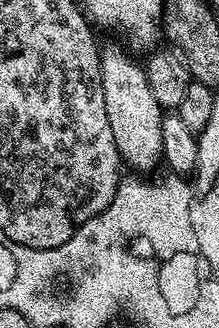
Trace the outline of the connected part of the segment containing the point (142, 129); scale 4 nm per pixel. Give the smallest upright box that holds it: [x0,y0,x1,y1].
[100,43,165,173]

